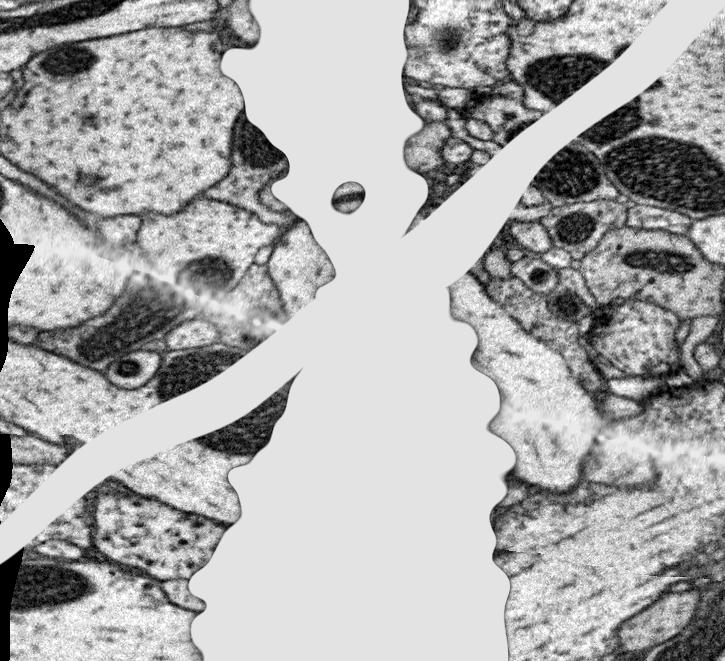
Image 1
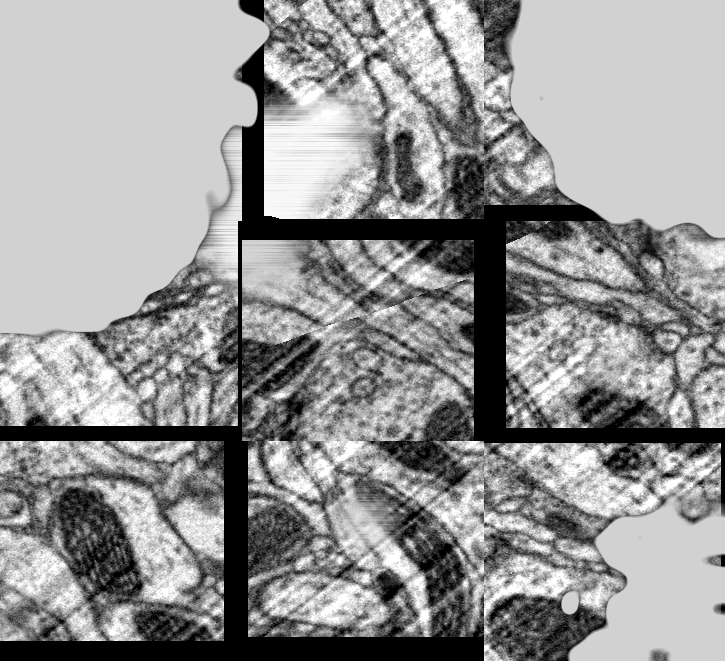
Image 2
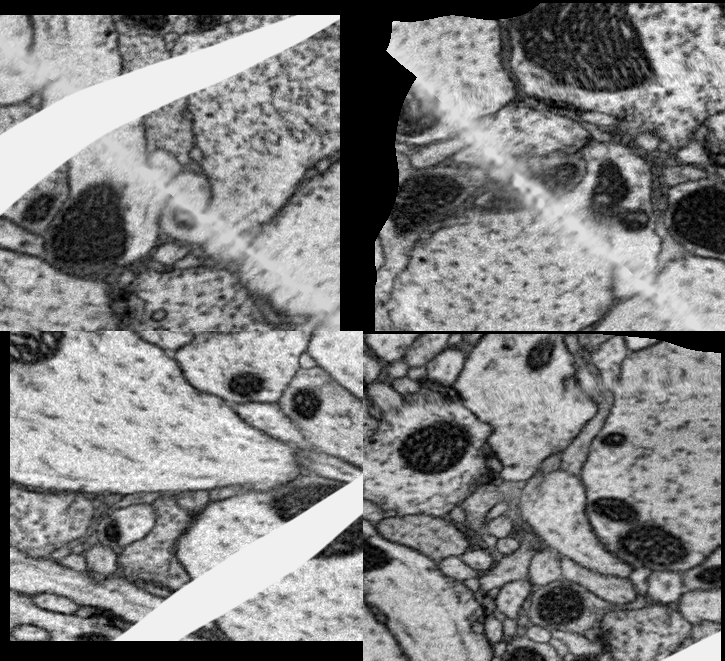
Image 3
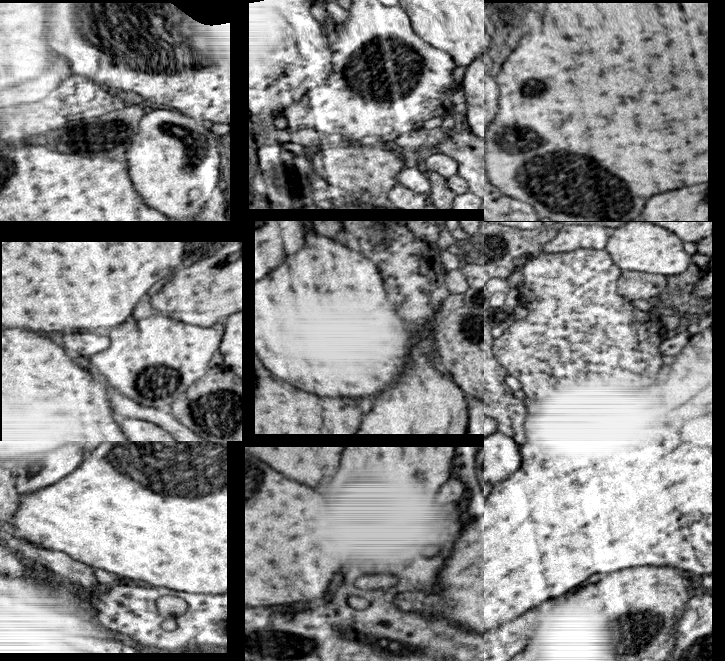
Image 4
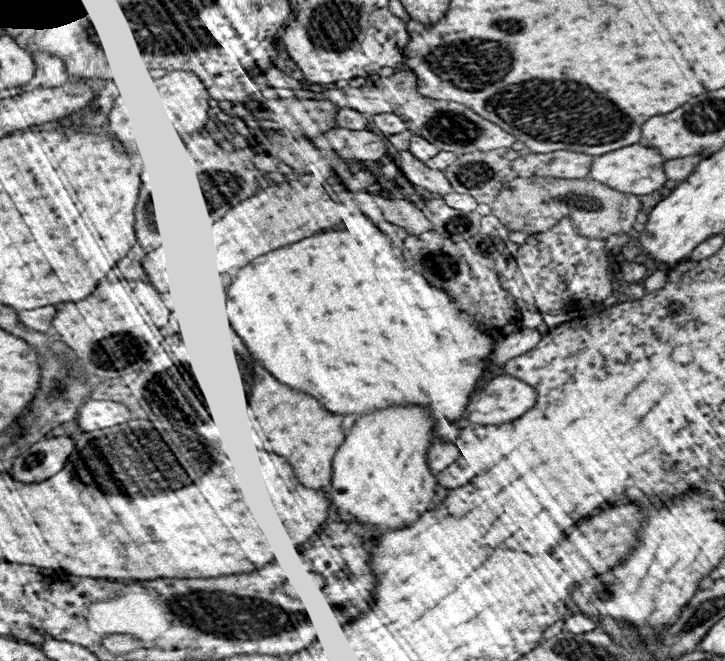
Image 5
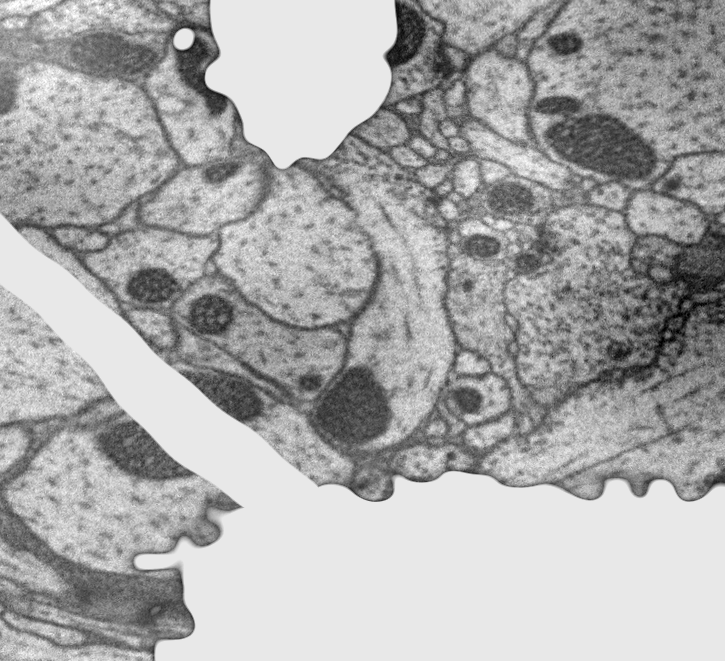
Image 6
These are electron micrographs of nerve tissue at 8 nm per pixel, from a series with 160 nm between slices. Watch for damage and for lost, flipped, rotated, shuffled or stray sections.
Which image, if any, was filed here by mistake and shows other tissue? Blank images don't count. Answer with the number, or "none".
2

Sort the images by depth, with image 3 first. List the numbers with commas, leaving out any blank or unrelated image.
3, 6, 4, 5, 1

